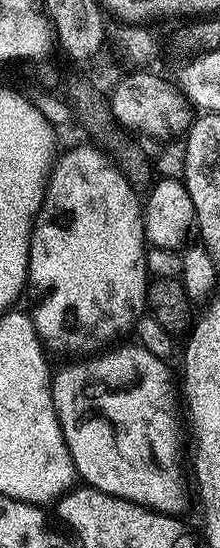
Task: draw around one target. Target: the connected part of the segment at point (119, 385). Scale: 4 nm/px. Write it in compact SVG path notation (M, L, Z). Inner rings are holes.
M122 346L119 350L114 350L115 348L107 349L105 352L98 352L102 354L95 353L93 356L95 358L90 358L87 362L74 362L71 366L66 366L62 371L55 373L52 378L52 389L54 392L54 411L58 413L58 423L60 424L60 428L62 429L62 435L64 436L64 440L68 444L68 452L72 456L72 460L74 461L74 466L78 470L78 478L81 479L89 489L99 490L100 492L104 492L105 494L111 494L112 496L116 496L117 498L123 498L124 500L128 500L129 502L135 502L136 504L140 504L141 506L146 506L150 510L157 510L160 514L169 514L171 516L181 515L181 510L186 506L186 474L182 471L182 458L178 455L178 445L182 442L182 426L178 423L178 406L180 410L180 394L174 391L174 382L176 386L176 374L169 370L168 367L165 366L164 363L161 362L160 359L157 358L156 355L153 354L150 350L145 350L142 346Z

